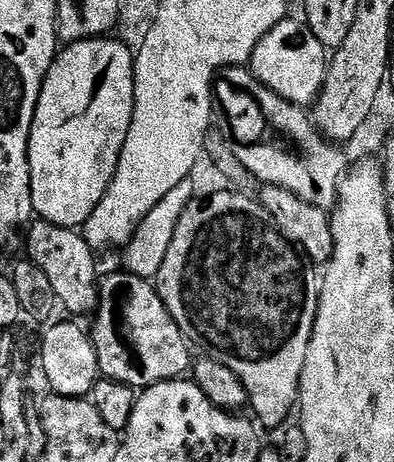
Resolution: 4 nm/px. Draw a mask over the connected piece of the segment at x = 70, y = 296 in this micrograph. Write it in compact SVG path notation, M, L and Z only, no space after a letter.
M34 221L28 227L28 257L43 272L47 272L51 284L55 287L55 296L62 307L70 310L70 315L92 315L99 301L99 278L97 282L98 255L86 244L77 230L68 230L62 226L53 226L49 222Z

